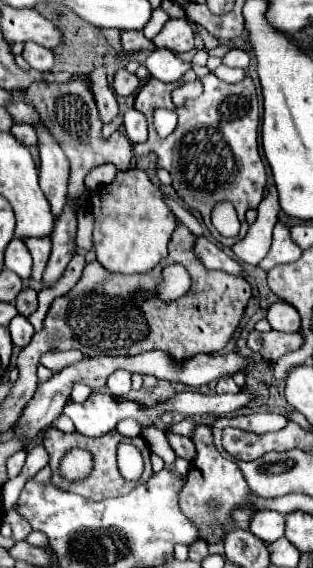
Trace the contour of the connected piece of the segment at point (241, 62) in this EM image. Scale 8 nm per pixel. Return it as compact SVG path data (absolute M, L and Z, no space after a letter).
M235 48L231 52L227 52L227 56L223 58L223 64L229 68L247 68L249 66L249 54L241 48Z

